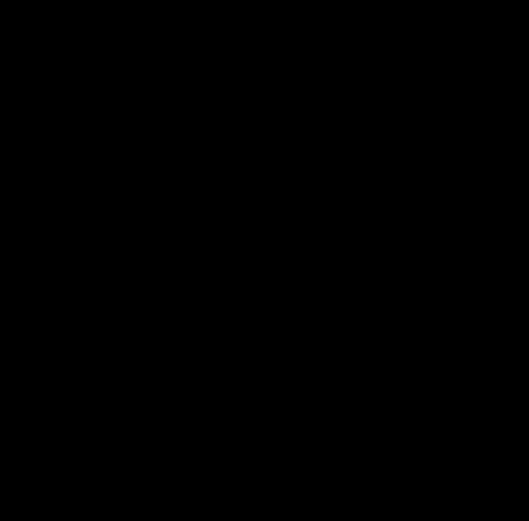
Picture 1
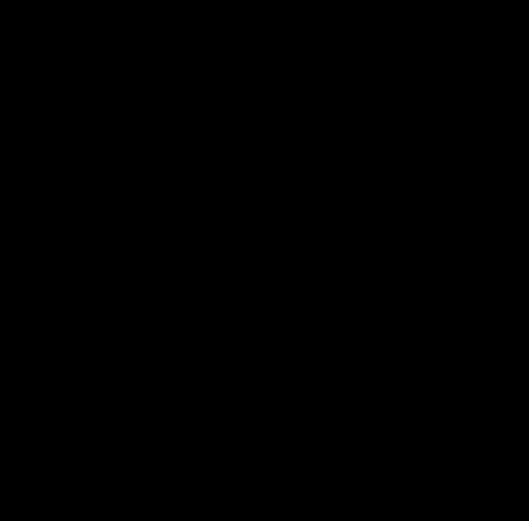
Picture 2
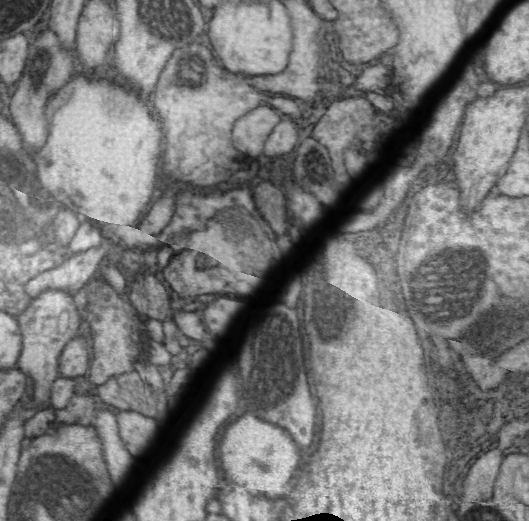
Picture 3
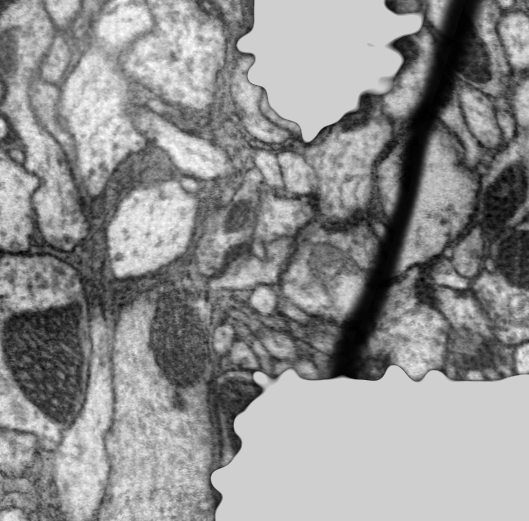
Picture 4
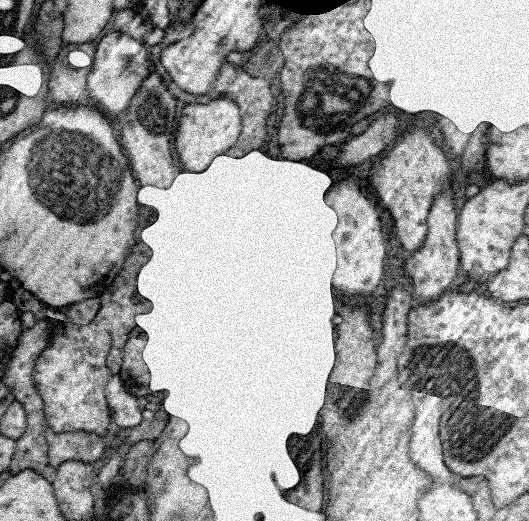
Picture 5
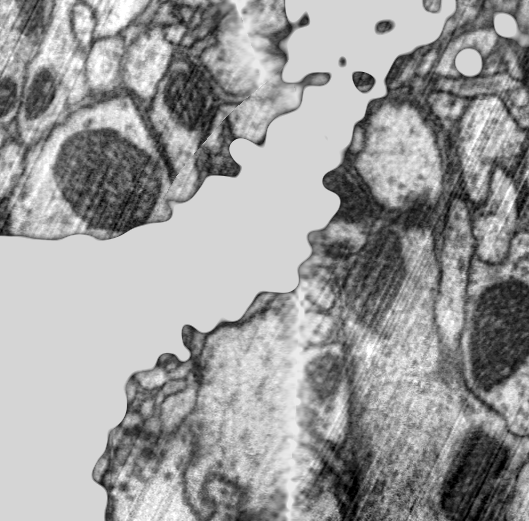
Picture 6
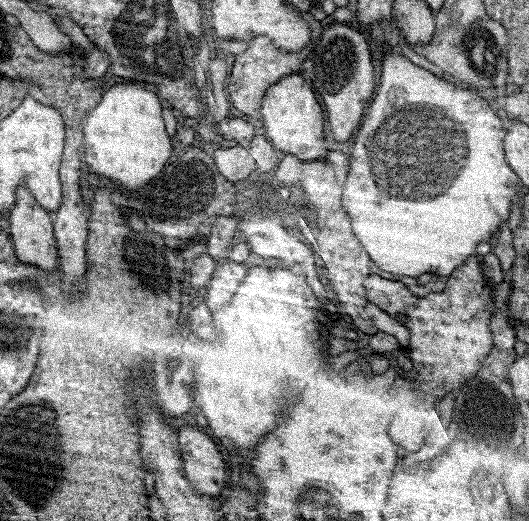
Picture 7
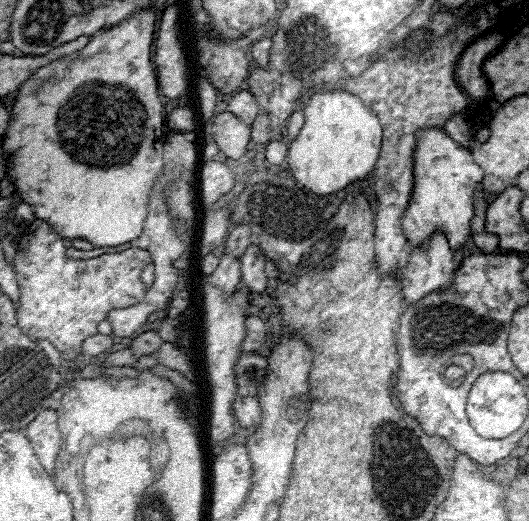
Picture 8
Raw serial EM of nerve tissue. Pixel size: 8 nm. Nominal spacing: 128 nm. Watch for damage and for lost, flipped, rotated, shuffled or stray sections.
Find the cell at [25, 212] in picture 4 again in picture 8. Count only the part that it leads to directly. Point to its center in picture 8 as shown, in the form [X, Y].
[518, 129]

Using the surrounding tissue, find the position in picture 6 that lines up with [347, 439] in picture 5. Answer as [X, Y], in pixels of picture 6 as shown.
[372, 371]

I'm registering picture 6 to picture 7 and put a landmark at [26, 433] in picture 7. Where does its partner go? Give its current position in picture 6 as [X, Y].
[478, 447]

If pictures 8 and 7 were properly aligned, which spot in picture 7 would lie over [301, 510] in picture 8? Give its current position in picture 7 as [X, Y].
[127, 487]

